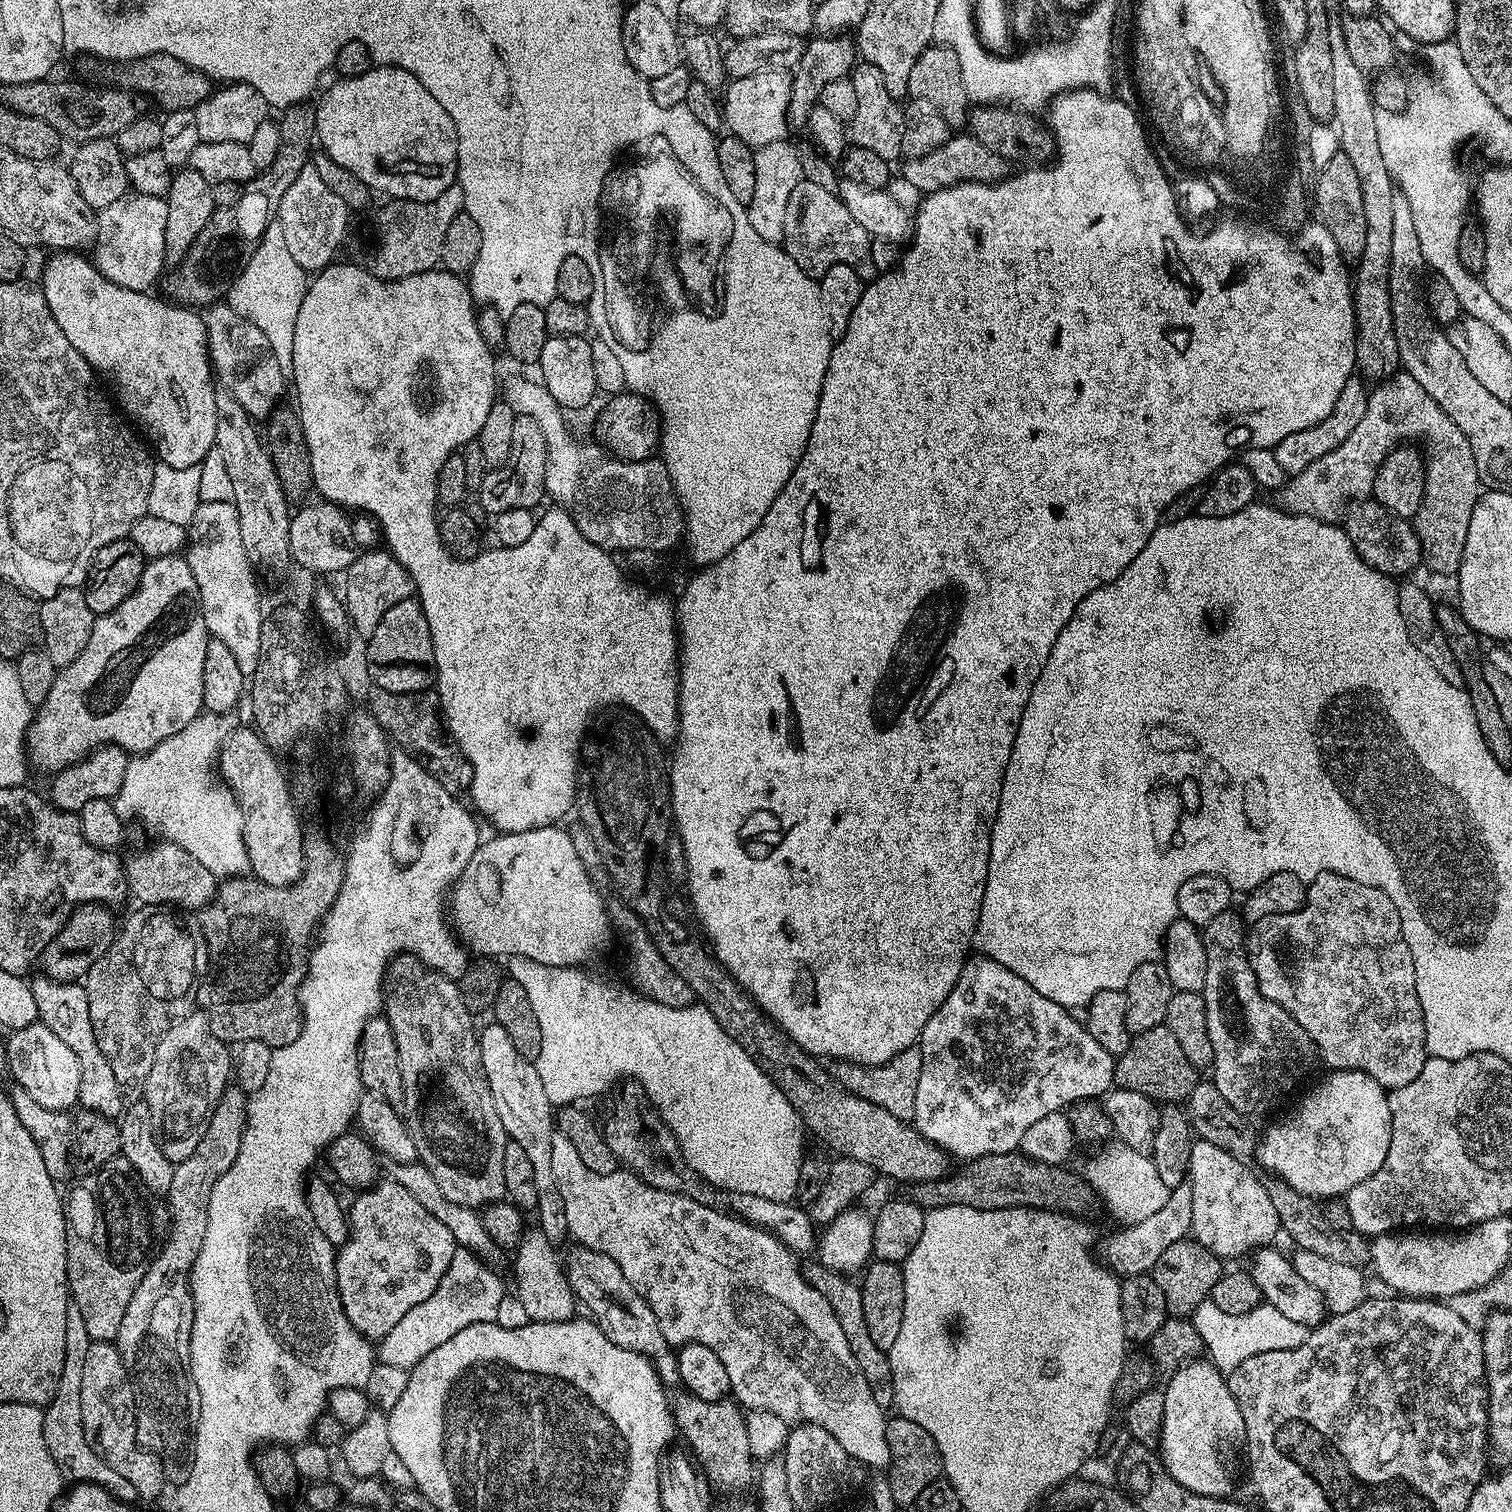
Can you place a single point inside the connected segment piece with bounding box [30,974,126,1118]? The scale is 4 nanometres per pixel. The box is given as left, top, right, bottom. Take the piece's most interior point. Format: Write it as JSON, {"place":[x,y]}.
{"place":[63,1006]}

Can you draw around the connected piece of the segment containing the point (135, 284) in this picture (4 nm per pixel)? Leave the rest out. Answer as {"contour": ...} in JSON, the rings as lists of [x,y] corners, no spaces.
{"contour":[[[129,191],[118,202],[99,209],[96,216],[94,247],[90,252],[96,269],[119,288],[148,292],[151,284],[165,271],[166,199],[162,196]]]}

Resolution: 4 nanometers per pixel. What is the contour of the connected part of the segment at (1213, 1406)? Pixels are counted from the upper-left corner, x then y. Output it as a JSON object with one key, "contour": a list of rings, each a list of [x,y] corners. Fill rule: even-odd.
{"contour":[[[1197,1358],[1190,1364],[1183,1364],[1177,1372],[1171,1373],[1168,1388],[1163,1389],[1166,1410],[1162,1414],[1158,1455],[1161,1460],[1180,1460],[1180,1484],[1186,1490],[1203,1496],[1224,1498],[1232,1488],[1232,1479],[1236,1476],[1236,1451],[1245,1447],[1242,1410],[1230,1394],[1225,1373],[1215,1364],[1204,1358]]]}

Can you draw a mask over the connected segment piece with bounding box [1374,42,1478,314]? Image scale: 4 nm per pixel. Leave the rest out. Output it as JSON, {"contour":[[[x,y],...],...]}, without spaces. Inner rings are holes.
{"contour":[[[1455,42],[1421,44],[1418,51],[1432,71],[1432,80],[1424,80],[1417,88],[1415,85],[1409,91],[1408,105],[1403,112],[1377,111],[1374,123],[1378,126],[1378,146],[1382,149],[1386,170],[1390,170],[1399,195],[1404,196],[1406,202],[1410,202],[1410,210],[1414,214],[1414,230],[1418,230],[1418,243],[1422,246],[1425,265],[1431,271],[1433,268],[1436,271],[1435,275],[1445,280],[1450,290],[1454,290],[1461,309],[1472,314],[1477,311],[1475,308],[1478,280],[1473,273],[1466,270],[1466,266],[1462,266],[1458,258],[1458,238],[1466,222],[1464,211],[1470,208],[1470,180],[1468,184],[1467,174],[1460,172],[1460,164],[1456,161],[1456,142],[1459,141],[1465,118],[1464,92],[1478,93],[1478,82],[1474,82],[1466,62],[1462,62],[1462,50],[1458,50]]]}

